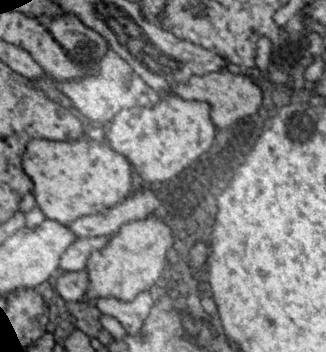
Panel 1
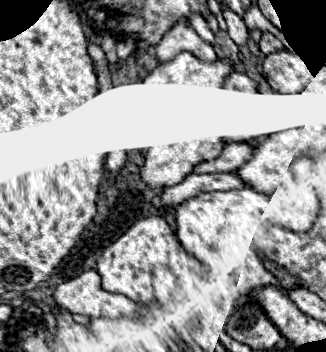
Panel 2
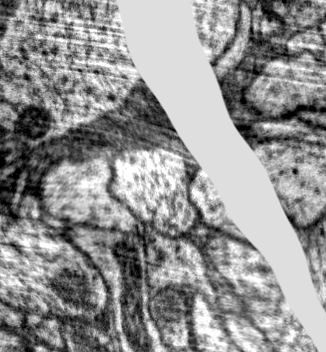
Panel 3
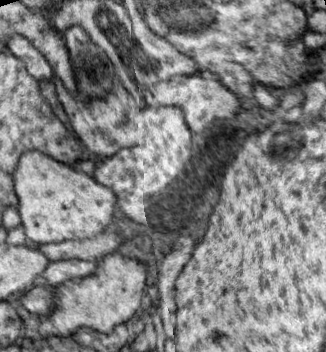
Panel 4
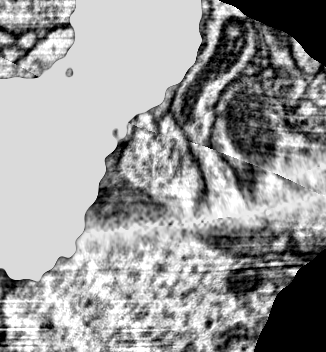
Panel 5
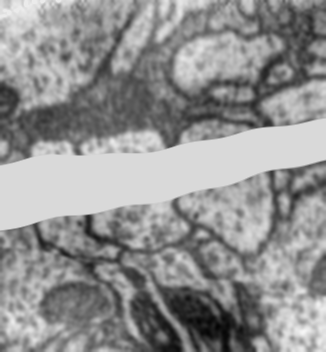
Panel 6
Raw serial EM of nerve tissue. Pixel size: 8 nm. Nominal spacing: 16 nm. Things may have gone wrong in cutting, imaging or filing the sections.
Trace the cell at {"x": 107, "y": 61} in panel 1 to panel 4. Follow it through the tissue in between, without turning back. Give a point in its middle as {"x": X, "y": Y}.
{"x": 101, "y": 129}

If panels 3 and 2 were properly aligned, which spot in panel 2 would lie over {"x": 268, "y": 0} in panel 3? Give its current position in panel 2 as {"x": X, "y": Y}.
{"x": 114, "y": 25}

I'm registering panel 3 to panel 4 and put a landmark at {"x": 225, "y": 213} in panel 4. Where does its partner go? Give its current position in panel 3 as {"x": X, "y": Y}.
{"x": 106, "y": 100}

